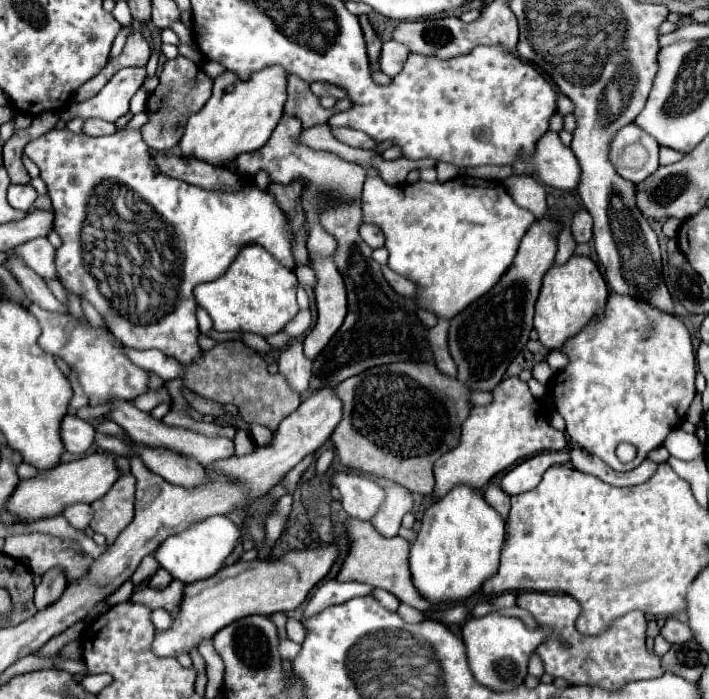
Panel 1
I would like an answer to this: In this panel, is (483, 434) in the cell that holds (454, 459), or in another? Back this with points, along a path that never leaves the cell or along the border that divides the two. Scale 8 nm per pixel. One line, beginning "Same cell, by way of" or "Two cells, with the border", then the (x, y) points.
Same cell, by way of (475, 434)

